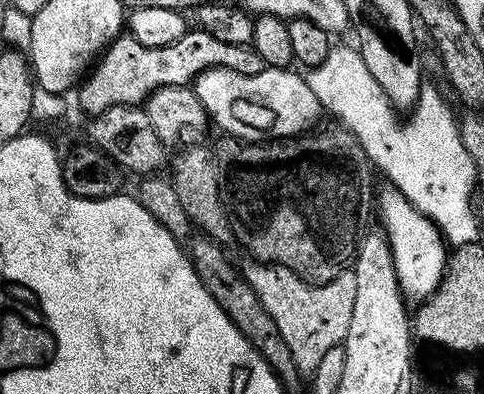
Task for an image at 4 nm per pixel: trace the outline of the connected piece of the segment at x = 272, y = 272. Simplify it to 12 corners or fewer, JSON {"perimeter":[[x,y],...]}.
{"perimeter":[[247,258],[242,276],[313,376],[345,344],[354,271],[307,283]]}

